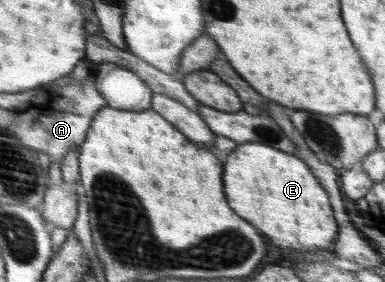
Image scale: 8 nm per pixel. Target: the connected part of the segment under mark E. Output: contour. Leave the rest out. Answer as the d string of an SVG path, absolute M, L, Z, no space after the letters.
M246 142L225 154L226 157L226 197L234 205L234 213L246 217L252 225L258 225L268 239L284 251L324 250L336 237L338 225L334 221L330 193L321 185L320 180L306 162L294 154L286 153L266 143Z

